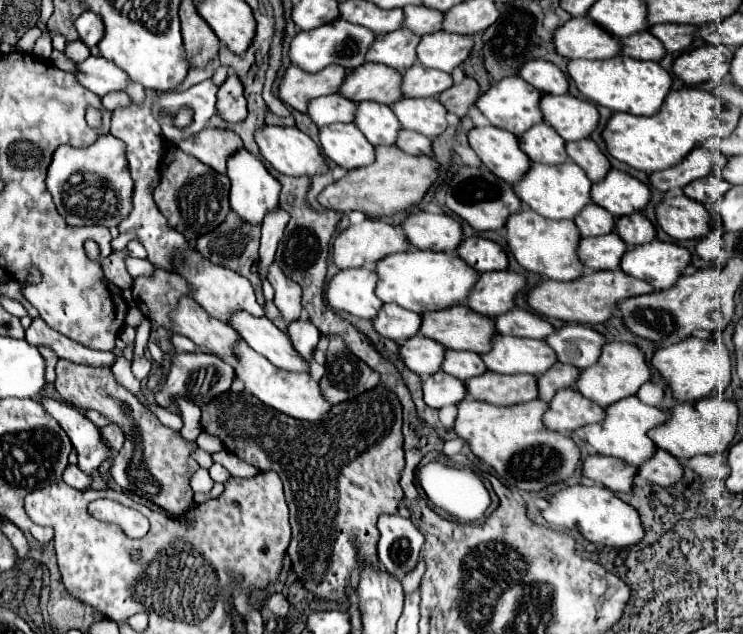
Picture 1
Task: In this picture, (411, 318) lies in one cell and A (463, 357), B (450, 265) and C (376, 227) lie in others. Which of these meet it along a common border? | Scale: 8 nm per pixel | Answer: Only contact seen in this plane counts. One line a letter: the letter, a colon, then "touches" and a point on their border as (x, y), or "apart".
A: apart
B: touches (403, 307)
C: apart

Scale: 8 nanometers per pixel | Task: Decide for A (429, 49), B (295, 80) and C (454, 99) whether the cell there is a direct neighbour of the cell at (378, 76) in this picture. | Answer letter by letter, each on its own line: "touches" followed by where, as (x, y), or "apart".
A: apart
B: touches (343, 81)
C: apart

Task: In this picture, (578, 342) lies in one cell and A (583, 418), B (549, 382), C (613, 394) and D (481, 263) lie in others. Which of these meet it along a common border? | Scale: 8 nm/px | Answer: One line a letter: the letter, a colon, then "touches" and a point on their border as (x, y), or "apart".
A: apart
B: touches (570, 364)
C: touches (597, 359)
D: apart

